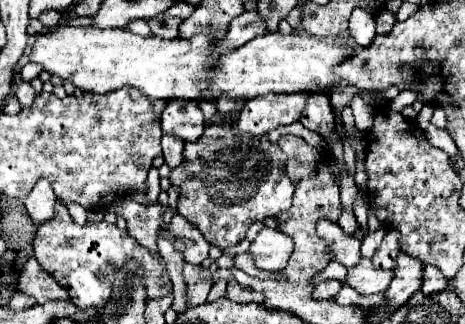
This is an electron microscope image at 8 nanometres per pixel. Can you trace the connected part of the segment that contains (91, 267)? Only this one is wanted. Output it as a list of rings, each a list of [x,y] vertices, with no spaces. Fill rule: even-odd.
[[[60,201],[56,203],[56,213],[52,217],[52,221],[46,221],[44,225],[38,227],[36,237],[34,237],[34,257],[40,263],[42,271],[50,273],[70,295],[70,301],[76,307],[104,307],[112,295],[112,281],[114,281],[114,273],[116,269],[124,267],[124,263],[128,261],[136,261],[138,265],[142,265],[144,269],[144,287],[146,287],[146,297],[148,299],[156,299],[156,297],[164,297],[172,291],[172,283],[166,271],[166,263],[162,257],[156,257],[156,253],[148,253],[146,247],[142,247],[134,237],[130,237],[128,231],[120,231],[116,225],[108,225],[106,221],[100,223],[92,223],[92,225],[78,225],[72,221],[66,205],[60,205]]]

